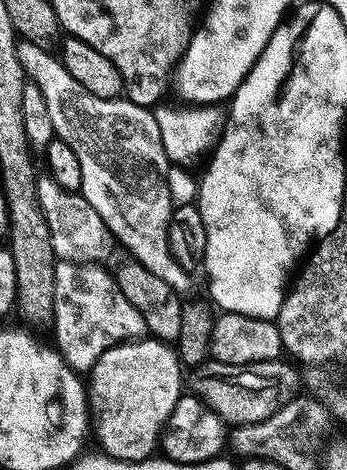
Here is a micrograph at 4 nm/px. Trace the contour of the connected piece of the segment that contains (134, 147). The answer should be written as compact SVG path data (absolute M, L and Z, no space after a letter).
M29 43L18 46L18 58L24 67L29 84L40 89L44 95L44 103L48 107L48 115L52 119L54 136L57 140L68 143L80 159L80 175L82 176L82 197L96 207L96 215L104 219L115 242L130 252L129 256L139 261L152 275L164 279L168 287L175 289L179 295L185 294L190 285L191 274L176 263L170 251L170 218L176 208L175 202L170 202L170 185L166 182L168 162L164 143L160 139L160 127L156 123L153 112L147 106L137 105L125 99L113 97L100 99L100 95L92 95L85 87L80 87L72 75L63 67L61 60L53 52L41 49Z

